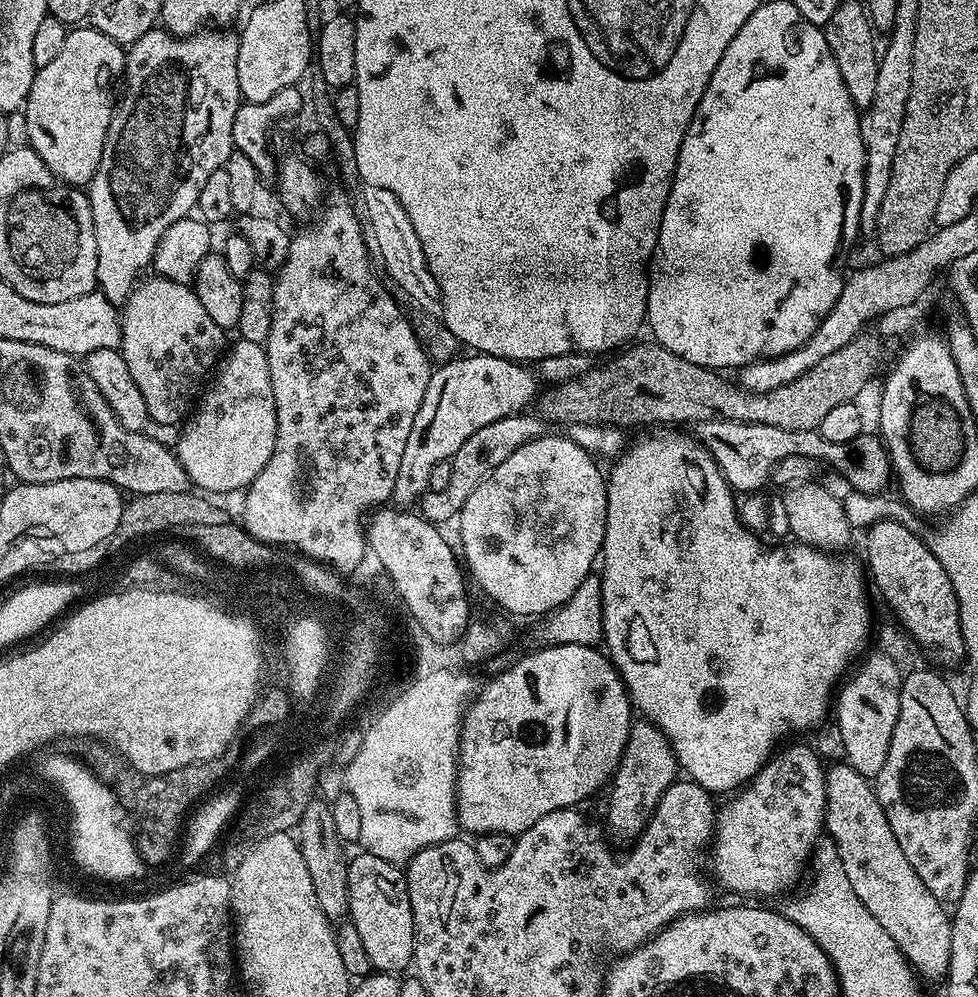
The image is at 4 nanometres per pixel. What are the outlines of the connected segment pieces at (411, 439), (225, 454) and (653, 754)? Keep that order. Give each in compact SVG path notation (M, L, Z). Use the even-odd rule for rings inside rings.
M464 354L461 360L452 358L441 363L433 371L430 382L426 386L426 394L422 394L422 406L418 406L418 415L414 417L414 426L410 426L410 434L406 438L406 450L402 450L402 463L398 465L398 479L394 481L391 503L396 506L412 506L428 491L430 470L438 466L438 462L451 460L460 446L472 434L484 426L489 426L498 419L523 413L528 403L538 396L538 376L531 367L515 360L486 356L483 354Z
M237 339L235 343L233 347L232 345L229 347L227 355L219 361L207 385L208 393L206 388L199 397L194 411L183 421L180 439L174 445L175 454L182 462L189 481L204 494L236 491L239 493L247 489L248 485L254 482L254 478L262 474L266 462L270 462L276 445L278 414L274 406L274 386L270 386L268 353L265 347L258 343L242 339Z
M633 719L628 731L628 741L620 759L620 765L612 773L608 792L608 828L616 836L632 842L643 832L656 803L671 784L678 779L678 765L676 755L670 742L649 720ZM677 772L677 773L676 773ZM612 788L612 789L611 789Z

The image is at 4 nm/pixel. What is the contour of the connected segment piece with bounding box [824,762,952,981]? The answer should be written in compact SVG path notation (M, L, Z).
M846 762L833 763L824 778L824 793L824 826L841 856L854 894L894 938L898 950L921 977L943 981L950 966L952 918L949 909L934 898L922 878L914 874L914 866L910 866L906 854L902 854L902 846L898 846L898 838L894 838L894 830L890 830L890 822L886 822L886 810L882 810L869 777L858 774L858 770Z

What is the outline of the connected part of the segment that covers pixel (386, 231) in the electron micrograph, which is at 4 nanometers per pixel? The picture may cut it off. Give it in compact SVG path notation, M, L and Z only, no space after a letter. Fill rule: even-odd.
M367 187L364 193L366 214L374 222L370 240L389 276L387 279L390 282L392 280L412 300L411 303L431 309L439 301L440 287L426 262L425 252L418 242L405 208L392 191L382 190L381 187Z

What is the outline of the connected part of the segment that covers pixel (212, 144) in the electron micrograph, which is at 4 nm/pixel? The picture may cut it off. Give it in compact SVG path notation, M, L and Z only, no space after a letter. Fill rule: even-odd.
M157 26L152 28L146 34L142 34L142 38L138 38L131 44L127 49L126 59L122 65L122 71L124 71L124 97L119 97L118 103L115 105L112 113L112 121L108 127L108 137L104 143L104 149L102 150L102 162L98 166L98 170L94 174L92 183L87 185L86 191L88 194L88 201L92 207L92 213L94 214L94 238L96 239L96 253L98 254L98 270L96 271L96 283L98 285L98 291L108 299L111 304L117 306L123 306L128 301L128 296L132 292L133 288L136 287L138 281L145 275L144 271L149 271L152 259L156 253L156 244L162 238L162 234L166 234L166 230L170 230L170 226L174 222L185 219L195 209L196 203L198 202L198 194L202 190L202 186L210 179L210 174L214 174L214 170L224 167L224 163L230 158L230 154L234 151L234 145L232 143L232 131L234 130L234 114L240 109L242 103L242 97L238 90L238 42L240 41L239 35L235 31L228 32L224 30L205 30L196 33L195 36L174 36L170 32L165 32L163 27Z

